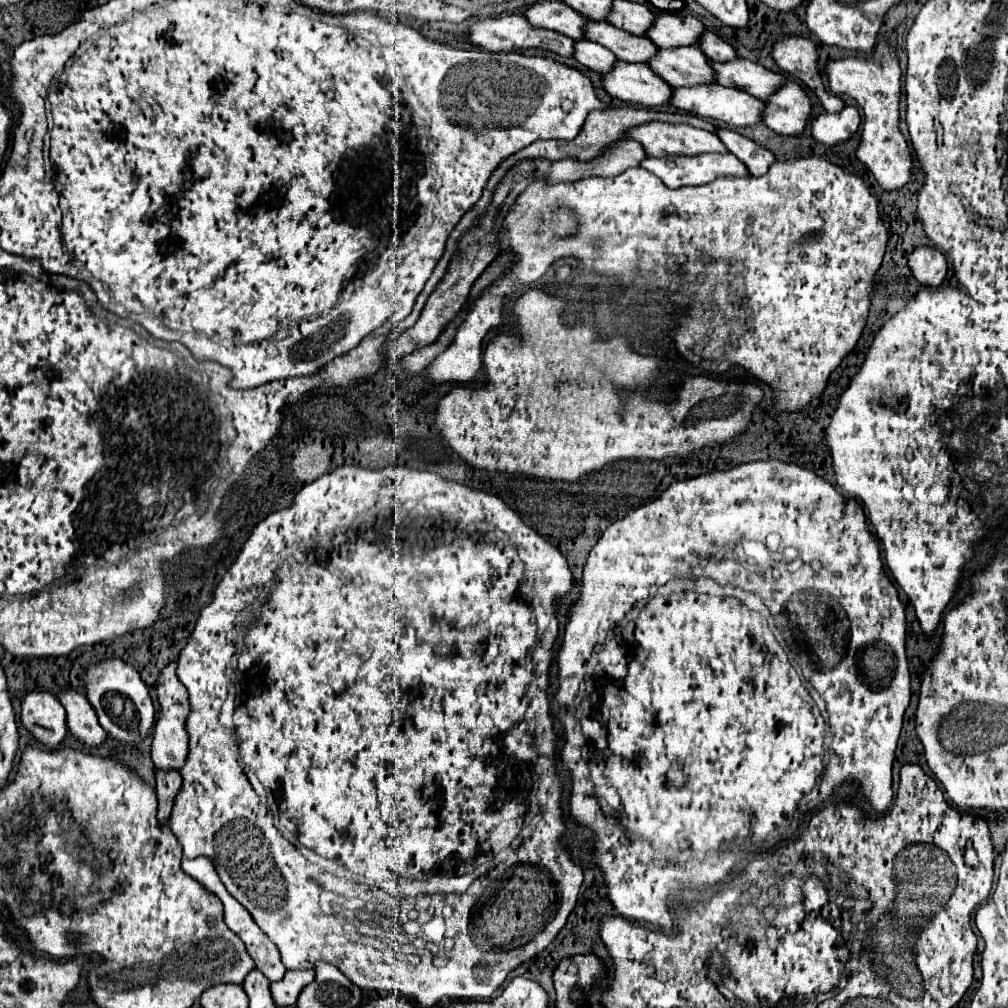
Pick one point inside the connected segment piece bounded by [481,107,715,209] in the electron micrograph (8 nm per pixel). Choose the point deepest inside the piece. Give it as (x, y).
(605, 126)

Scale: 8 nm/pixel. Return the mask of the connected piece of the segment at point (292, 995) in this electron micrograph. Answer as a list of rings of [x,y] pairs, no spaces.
[[[305,969],[305,971],[287,971],[281,981],[271,983],[271,987],[269,987],[271,995],[273,995],[273,1003],[277,1007],[297,1003],[297,997],[299,997],[301,989],[305,985],[309,985],[309,981],[313,981],[313,971],[311,969]]]

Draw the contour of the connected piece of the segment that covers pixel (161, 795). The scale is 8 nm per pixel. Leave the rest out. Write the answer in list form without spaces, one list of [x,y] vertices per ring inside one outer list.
[[[155,769],[155,789],[157,789],[157,799],[159,799],[159,813],[157,819],[161,823],[169,821],[173,799],[179,793],[181,787],[181,775],[179,771],[157,771]]]

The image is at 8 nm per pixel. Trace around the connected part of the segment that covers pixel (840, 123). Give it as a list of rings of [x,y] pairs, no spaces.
[[[843,107],[839,113],[819,113],[811,119],[811,137],[825,145],[847,141],[859,129],[861,117],[855,107]]]

